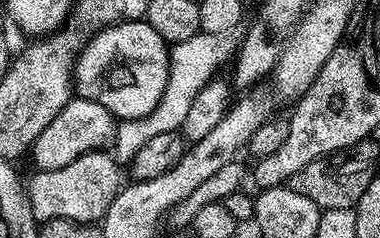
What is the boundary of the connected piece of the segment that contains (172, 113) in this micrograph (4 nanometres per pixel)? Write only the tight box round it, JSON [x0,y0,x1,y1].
[114,33,224,164]

